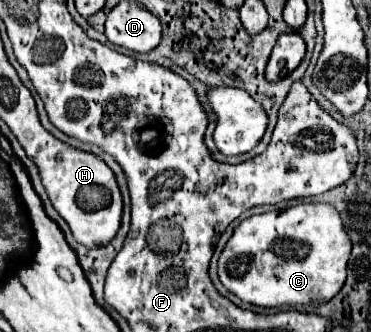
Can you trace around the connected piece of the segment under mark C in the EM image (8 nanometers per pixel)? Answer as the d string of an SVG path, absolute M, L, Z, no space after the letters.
M300 203L284 211L268 211L244 219L232 233L218 259L218 279L238 299L258 307L282 305L320 305L330 301L346 279L346 263L352 243L344 231L342 219L332 205Z

